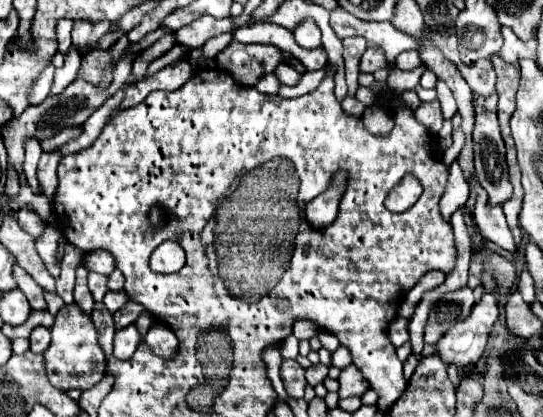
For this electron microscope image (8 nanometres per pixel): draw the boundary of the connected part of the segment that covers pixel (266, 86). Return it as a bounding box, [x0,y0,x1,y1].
[256,73,280,95]

